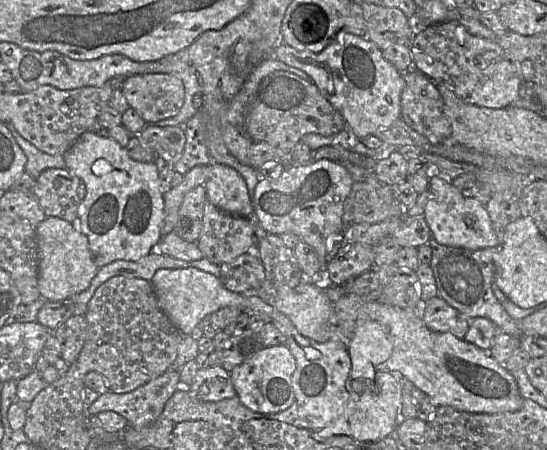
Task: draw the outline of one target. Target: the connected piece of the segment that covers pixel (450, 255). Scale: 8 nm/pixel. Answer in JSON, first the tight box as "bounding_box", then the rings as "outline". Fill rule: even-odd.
{"bounding_box":[428,238,522,338],"outline":[[[431,238],[428,243],[432,249],[429,263],[437,287],[437,296],[456,310],[473,320],[487,318],[500,332],[519,338],[522,335],[520,321],[514,320],[497,300],[492,290],[495,277],[495,256],[500,253],[501,245],[477,250],[446,246]]]}

